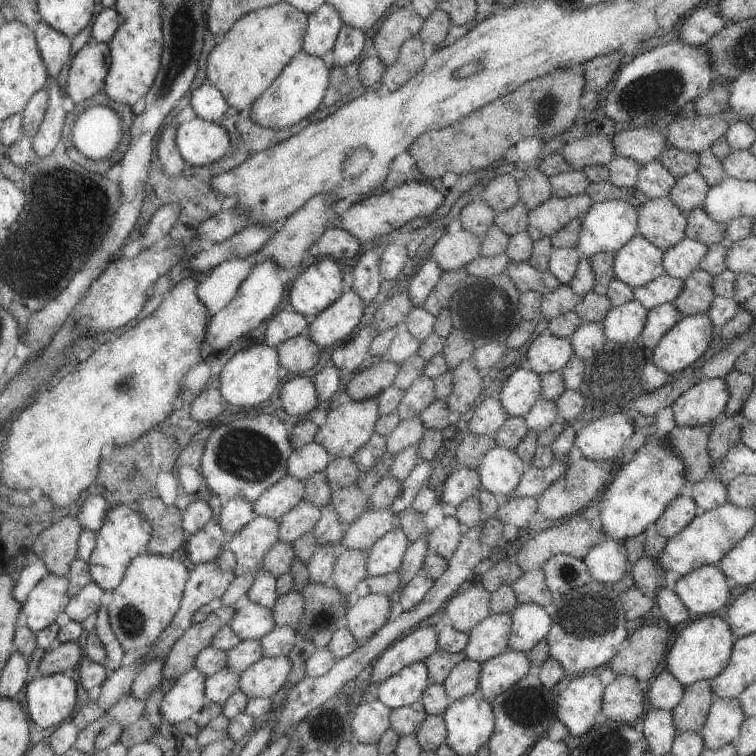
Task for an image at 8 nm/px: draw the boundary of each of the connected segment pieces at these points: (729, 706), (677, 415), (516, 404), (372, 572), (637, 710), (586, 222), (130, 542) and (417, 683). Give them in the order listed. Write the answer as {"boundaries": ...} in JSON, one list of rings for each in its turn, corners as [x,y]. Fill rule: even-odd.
{"boundaries":[[[[736,697],[713,699],[699,732],[704,748],[718,749],[731,743],[744,718]]],[[[713,377],[699,381],[670,404],[674,423],[680,427],[713,423],[722,413],[728,398],[724,378]]],[[[525,366],[514,370],[502,384],[498,399],[507,416],[523,417],[540,397],[539,375]]],[[[396,524],[382,534],[369,548],[366,556],[366,574],[369,577],[395,572],[410,542],[403,529]]],[[[617,675],[605,686],[602,694],[601,714],[620,725],[632,725],[643,712],[643,691],[635,678]]],[[[609,199],[598,203],[591,203],[589,210],[580,221],[580,229],[576,240],[575,250],[586,257],[595,253],[614,253],[619,250],[631,237],[636,234],[636,208],[625,200]]],[[[132,504],[112,506],[95,532],[94,547],[86,560],[91,580],[103,590],[112,591],[121,582],[127,564],[140,552],[150,537],[150,524]]],[[[423,661],[404,666],[377,685],[377,700],[391,709],[410,705],[418,700],[428,685]]]]}

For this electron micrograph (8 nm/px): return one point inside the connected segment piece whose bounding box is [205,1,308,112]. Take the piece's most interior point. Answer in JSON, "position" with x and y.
{"position":[253,52]}

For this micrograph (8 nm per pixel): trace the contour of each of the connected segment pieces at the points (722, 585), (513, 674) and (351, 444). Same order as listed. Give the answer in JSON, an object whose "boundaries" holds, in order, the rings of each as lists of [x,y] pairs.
{"boundaries":[[[[703,565],[681,575],[673,592],[689,611],[690,619],[710,615],[729,600],[730,582],[715,565]]],[[[505,650],[480,665],[477,689],[488,702],[532,671],[522,651]]],[[[375,397],[348,401],[329,409],[312,441],[334,457],[350,457],[374,433],[379,415]]]]}

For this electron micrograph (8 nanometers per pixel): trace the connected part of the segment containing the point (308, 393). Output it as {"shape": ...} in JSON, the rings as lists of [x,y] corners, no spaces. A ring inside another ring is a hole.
{"shape":[[[300,375],[287,377],[287,380],[279,388],[279,400],[281,400],[281,408],[285,414],[292,417],[303,416],[319,407],[311,378]]]}

